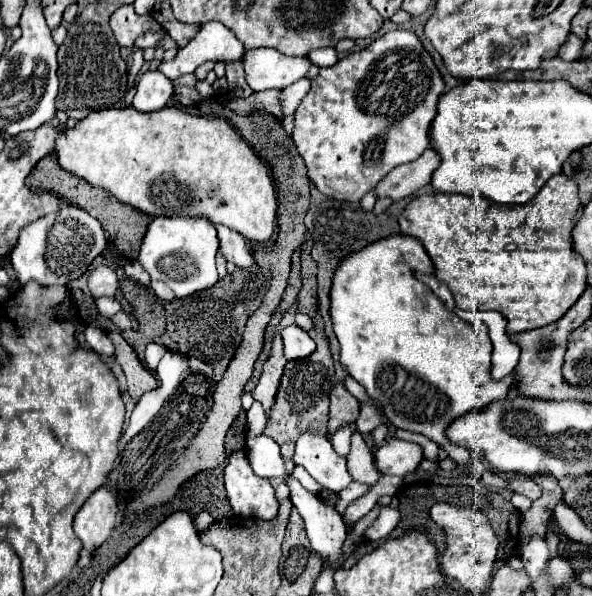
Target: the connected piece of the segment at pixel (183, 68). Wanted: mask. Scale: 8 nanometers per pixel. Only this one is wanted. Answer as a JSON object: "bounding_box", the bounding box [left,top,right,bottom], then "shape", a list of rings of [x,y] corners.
{"bounding_box":[158,22,244,80],"shape":[[[208,22],[202,24],[200,32],[188,42],[188,46],[178,52],[174,60],[160,62],[158,72],[170,80],[176,80],[184,74],[192,74],[200,64],[208,60],[220,60],[228,56],[232,56],[232,60],[242,60],[244,46],[236,42],[236,36],[224,28],[224,24]]]}

